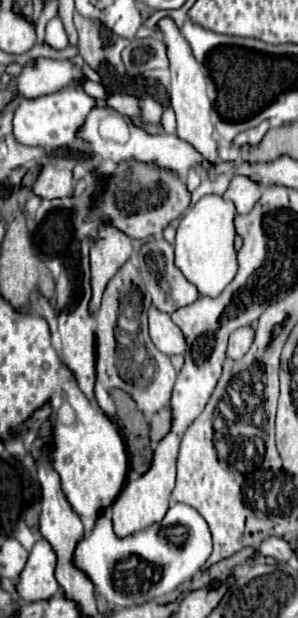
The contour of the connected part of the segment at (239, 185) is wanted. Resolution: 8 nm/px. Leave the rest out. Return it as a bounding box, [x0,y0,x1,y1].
[222,175,262,215]

